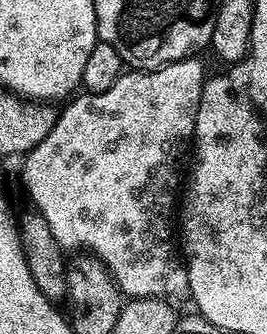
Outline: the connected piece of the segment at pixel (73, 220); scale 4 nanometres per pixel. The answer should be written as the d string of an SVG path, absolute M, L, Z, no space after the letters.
M198 57L182 58L176 62L170 62L167 66L160 66L157 70L131 70L125 72L109 88L109 92L100 94L80 93L72 97L66 103L63 111L58 111L52 130L29 154L22 159L23 162L23 186L27 194L32 198L34 209L45 216L57 244L64 251L83 250L88 255L94 256L106 266L111 273L111 279L117 283L120 291L128 299L133 298L161 298L164 300L176 300L186 295L189 291L189 276L187 275L187 264L181 253L180 243L177 241L177 195L179 190L179 157L188 153L189 143L195 137L195 122L199 111L199 101L203 95L203 83L205 73Z

